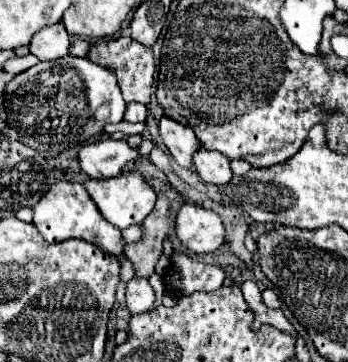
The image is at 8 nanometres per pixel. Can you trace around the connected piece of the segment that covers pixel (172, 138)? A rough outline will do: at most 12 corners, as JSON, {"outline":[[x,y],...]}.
{"outline":[[170,117],[160,119],[162,143],[180,167],[192,169],[200,147],[194,131]]}

